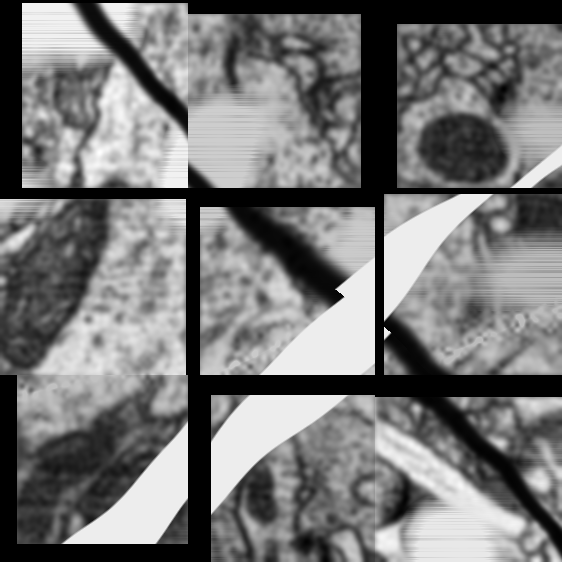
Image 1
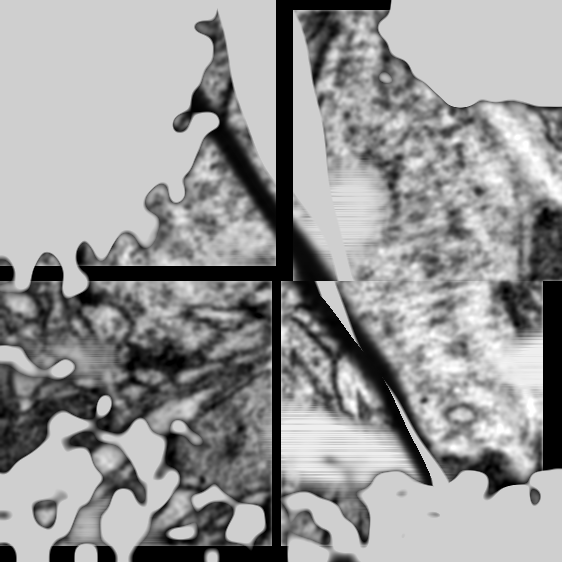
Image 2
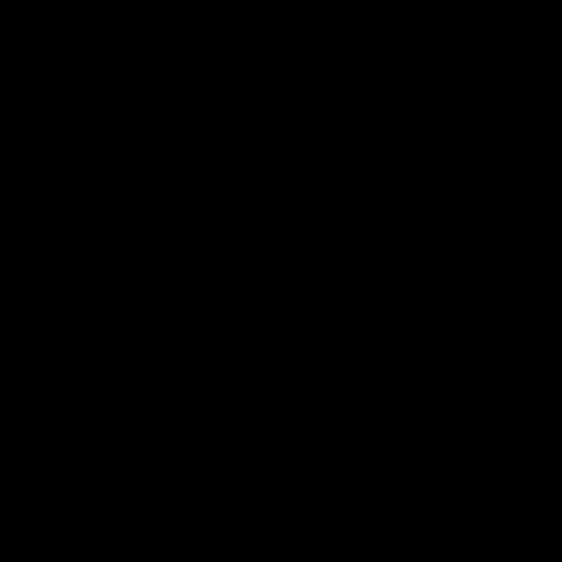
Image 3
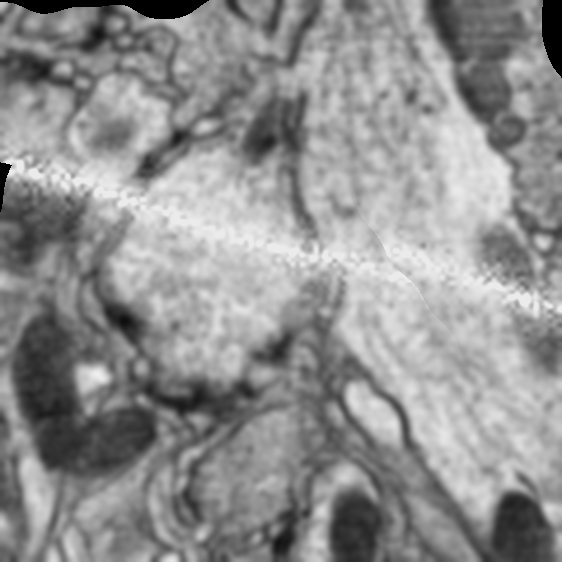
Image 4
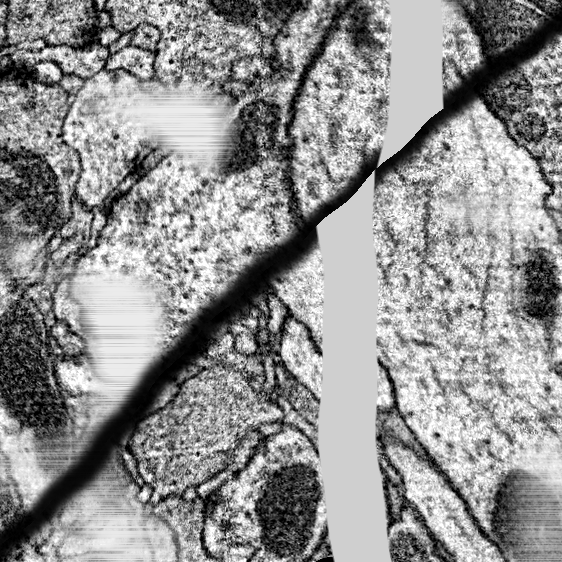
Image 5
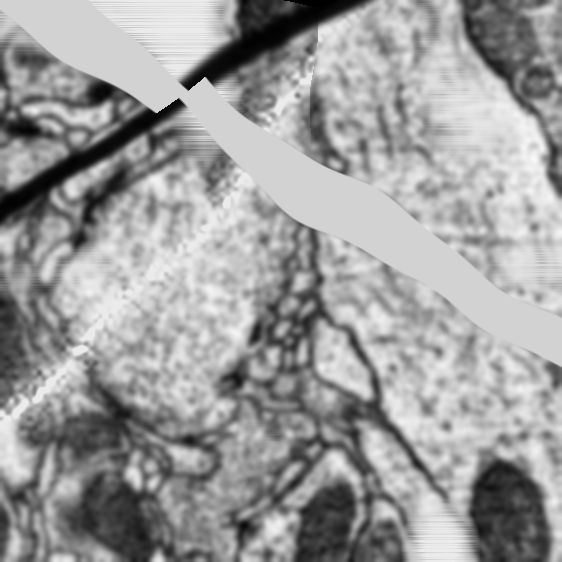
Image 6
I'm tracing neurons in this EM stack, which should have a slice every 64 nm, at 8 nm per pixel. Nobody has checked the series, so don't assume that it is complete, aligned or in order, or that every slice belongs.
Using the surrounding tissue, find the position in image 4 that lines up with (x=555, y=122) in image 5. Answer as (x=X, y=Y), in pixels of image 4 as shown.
(x=533, y=126)

